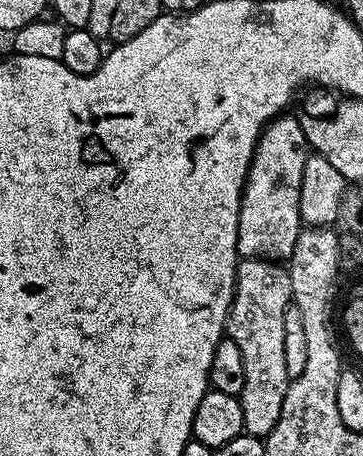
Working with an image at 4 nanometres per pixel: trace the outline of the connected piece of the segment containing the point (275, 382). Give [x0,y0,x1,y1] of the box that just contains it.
[227,258,292,440]

